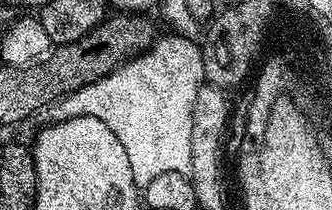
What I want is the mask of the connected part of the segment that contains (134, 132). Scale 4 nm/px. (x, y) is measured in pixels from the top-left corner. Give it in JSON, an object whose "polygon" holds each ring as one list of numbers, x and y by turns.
{"polygon":[[174,34,154,39,149,49,140,56,134,56,125,64,120,64,107,78,99,78,91,86,83,86,78,92,49,105,47,115,50,121,70,120,73,116,94,116,102,120,123,142,127,150,127,159,131,162,131,174,134,172,161,172,161,168,170,168,172,172,188,174,191,170,191,118,193,103,197,91,203,87,205,67,203,66,202,45]]}

